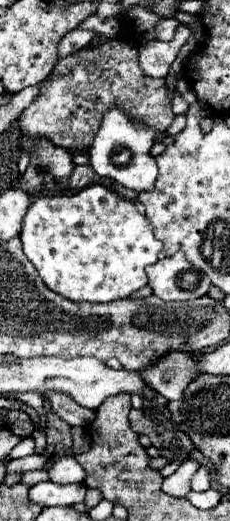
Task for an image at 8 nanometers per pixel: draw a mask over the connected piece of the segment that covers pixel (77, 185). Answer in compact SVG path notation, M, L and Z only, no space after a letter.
M74 166L72 170L72 176L70 176L70 184L68 184L68 190L82 190L90 184L104 184L106 178L98 178L92 170L92 166Z

